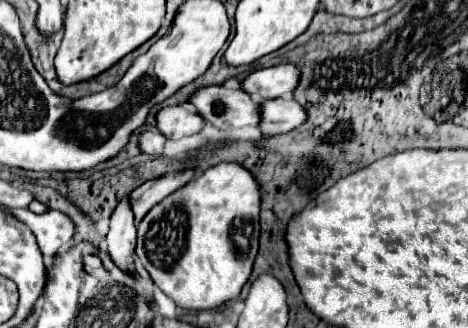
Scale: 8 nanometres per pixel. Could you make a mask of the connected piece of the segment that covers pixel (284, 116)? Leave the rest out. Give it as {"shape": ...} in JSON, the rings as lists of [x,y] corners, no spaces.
{"shape":[[[278,97],[274,101],[262,103],[262,125],[260,131],[264,137],[278,133],[288,133],[306,121],[306,111],[294,99]]]}

